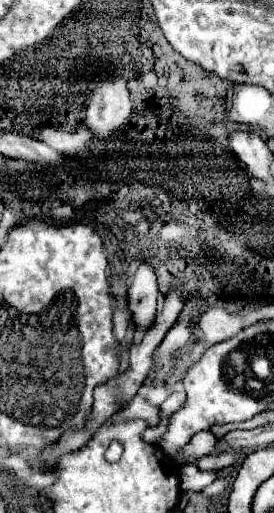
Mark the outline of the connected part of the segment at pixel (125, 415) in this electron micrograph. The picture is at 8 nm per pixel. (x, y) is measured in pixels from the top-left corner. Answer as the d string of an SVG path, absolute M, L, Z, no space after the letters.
M135 396L125 408L121 408L121 412L113 414L113 420L129 420L129 418L143 418L149 422L149 426L157 426L160 423L160 410L147 400L143 400L141 396Z

